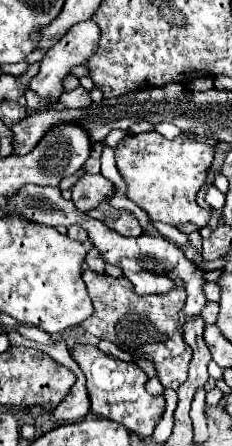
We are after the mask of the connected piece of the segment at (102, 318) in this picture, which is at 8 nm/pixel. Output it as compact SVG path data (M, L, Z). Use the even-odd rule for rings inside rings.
M87 269L83 281L91 295L95 313L81 323L81 327L99 337L113 341L119 349L133 357L145 357L155 363L161 385L177 389L187 379L187 367L191 361L191 349L183 339L181 309L185 305L185 289L171 289L165 295L137 295L133 285L125 277L111 277L107 273L95 273Z

